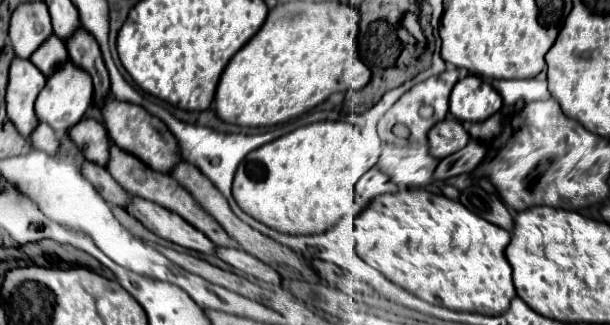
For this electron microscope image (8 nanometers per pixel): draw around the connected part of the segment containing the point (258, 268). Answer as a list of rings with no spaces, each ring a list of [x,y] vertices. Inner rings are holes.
[[[218,247],[216,255],[218,255],[222,261],[230,263],[232,267],[240,269],[242,273],[254,275],[256,279],[262,279],[262,281],[268,281],[268,283],[274,283],[274,285],[282,285],[282,281],[284,281],[284,277],[282,277],[276,269],[272,269],[270,265],[264,265],[260,259],[252,257],[252,255],[246,253],[246,251]]]

